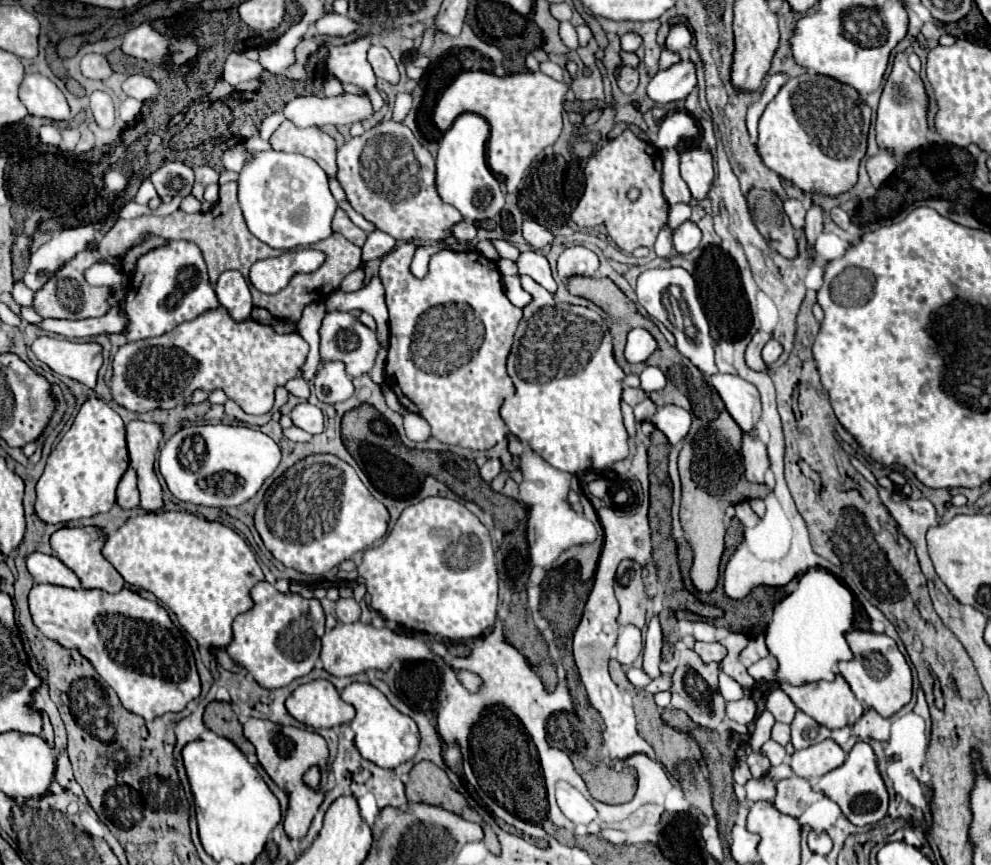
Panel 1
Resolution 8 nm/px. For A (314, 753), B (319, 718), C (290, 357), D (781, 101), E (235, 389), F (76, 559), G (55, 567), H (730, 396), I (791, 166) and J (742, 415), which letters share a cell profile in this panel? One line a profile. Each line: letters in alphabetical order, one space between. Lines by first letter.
A
B
C E
D I
F
G
H J

